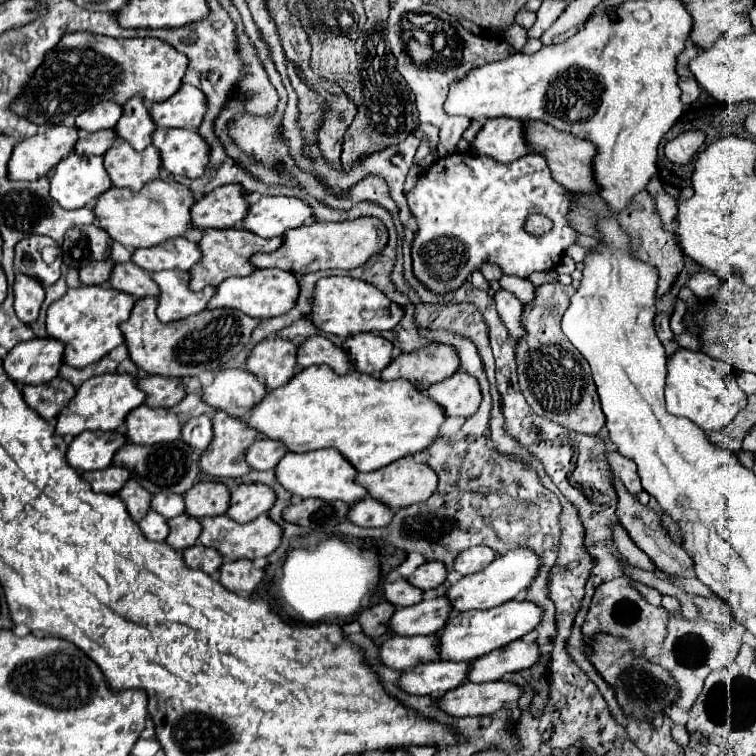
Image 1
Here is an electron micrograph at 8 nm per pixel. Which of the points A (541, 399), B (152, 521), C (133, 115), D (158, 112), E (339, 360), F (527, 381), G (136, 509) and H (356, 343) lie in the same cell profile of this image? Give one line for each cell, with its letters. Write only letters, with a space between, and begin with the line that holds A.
A F
B
C
D
E
G
H

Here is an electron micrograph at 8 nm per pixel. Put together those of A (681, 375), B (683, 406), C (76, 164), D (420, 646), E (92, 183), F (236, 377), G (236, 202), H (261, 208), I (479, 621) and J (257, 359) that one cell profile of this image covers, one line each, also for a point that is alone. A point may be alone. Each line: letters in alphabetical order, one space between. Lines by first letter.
A B
C E
D
F
G
H
I
J

